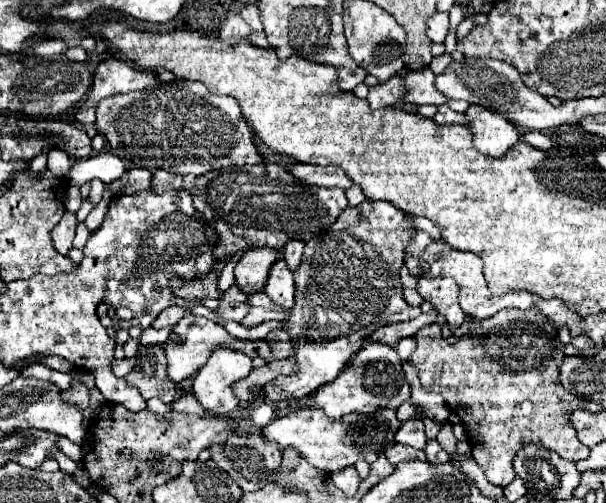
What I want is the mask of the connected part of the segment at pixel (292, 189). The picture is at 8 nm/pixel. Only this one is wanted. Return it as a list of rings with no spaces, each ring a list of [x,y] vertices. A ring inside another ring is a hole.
[[[260,162],[254,166],[232,166],[224,170],[210,170],[202,176],[180,176],[172,172],[158,170],[152,176],[152,188],[156,192],[166,190],[190,190],[194,194],[196,210],[212,212],[212,226],[220,236],[220,246],[216,248],[216,260],[236,254],[240,250],[248,250],[252,246],[262,246],[262,230],[266,238],[266,246],[278,246],[278,234],[286,238],[310,240],[318,236],[338,214],[348,206],[348,200],[340,188],[316,188],[296,182],[290,172],[280,170],[278,164]],[[246,238],[250,242],[246,242]]]

